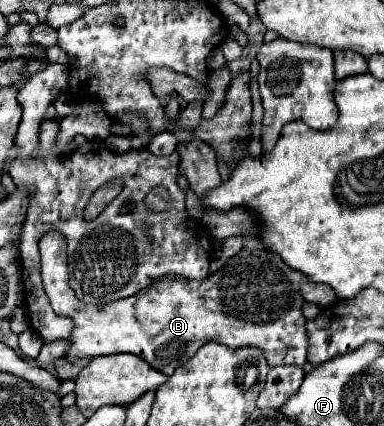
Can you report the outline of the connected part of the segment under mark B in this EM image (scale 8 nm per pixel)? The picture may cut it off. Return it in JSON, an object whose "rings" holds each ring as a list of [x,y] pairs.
{"rings":[[[48,231],[40,239],[40,255],[42,283],[52,309],[74,321],[72,347],[66,353],[72,361],[80,357],[132,353],[170,377],[202,345],[222,343],[230,349],[258,347],[270,367],[308,365],[308,333],[302,313],[306,301],[300,293],[306,277],[288,267],[278,253],[266,249],[260,239],[246,237],[242,251],[202,281],[160,279],[134,297],[106,305],[84,305],[72,293],[68,285],[66,239],[58,231]]]}

